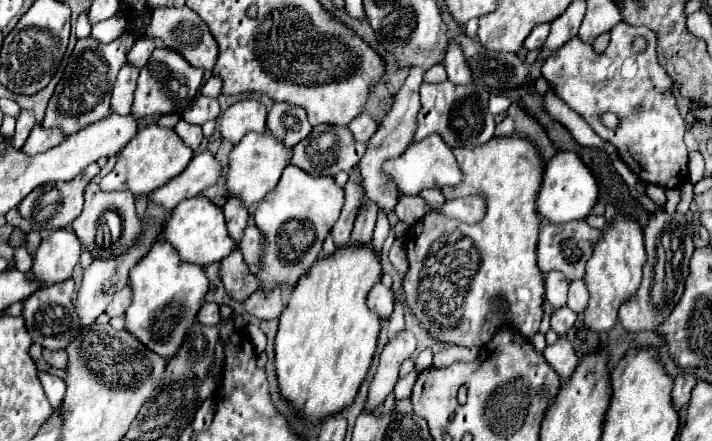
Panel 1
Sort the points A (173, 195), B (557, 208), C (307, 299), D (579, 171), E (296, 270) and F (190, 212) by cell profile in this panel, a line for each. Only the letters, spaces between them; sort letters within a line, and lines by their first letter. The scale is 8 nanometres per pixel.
A
B D
C
E
F

